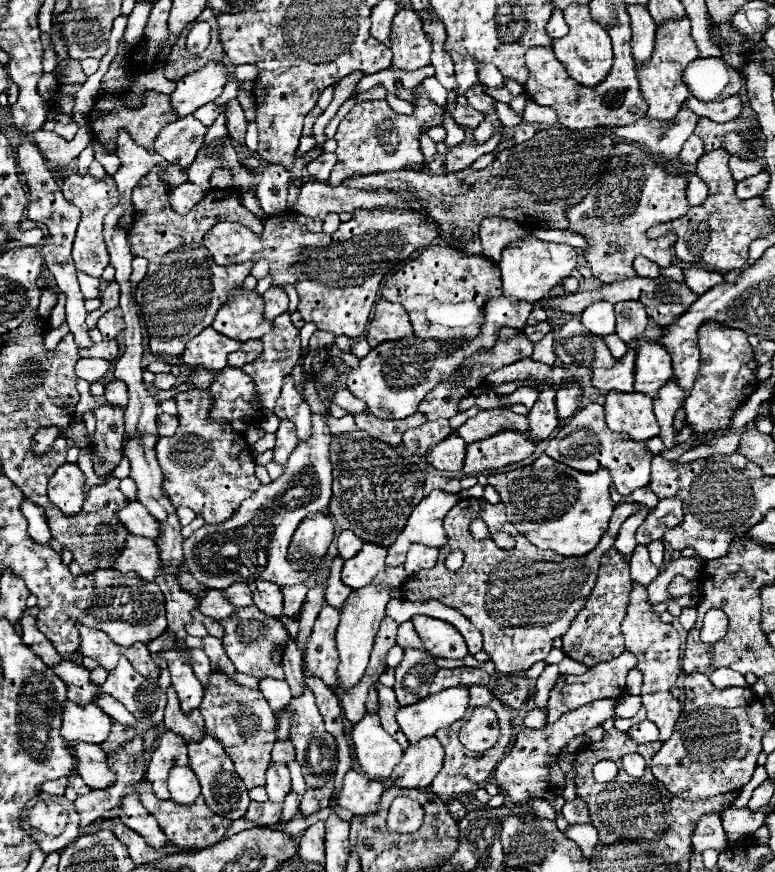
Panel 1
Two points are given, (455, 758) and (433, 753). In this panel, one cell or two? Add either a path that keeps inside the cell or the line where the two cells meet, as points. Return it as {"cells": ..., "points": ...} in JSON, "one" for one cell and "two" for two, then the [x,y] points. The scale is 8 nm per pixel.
{"cells":"two","points":[[429,790],[434,778],[442,769],[445,756],[443,743],[438,740],[438,737]]}

